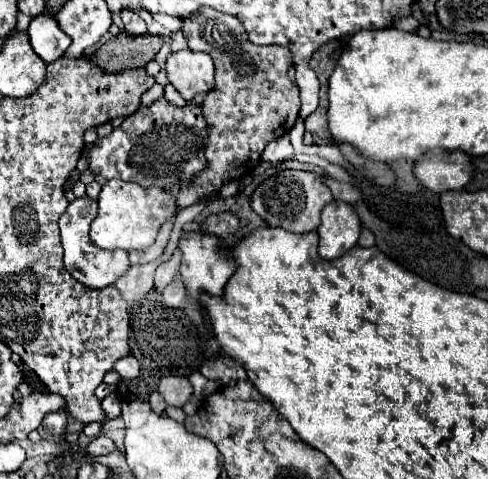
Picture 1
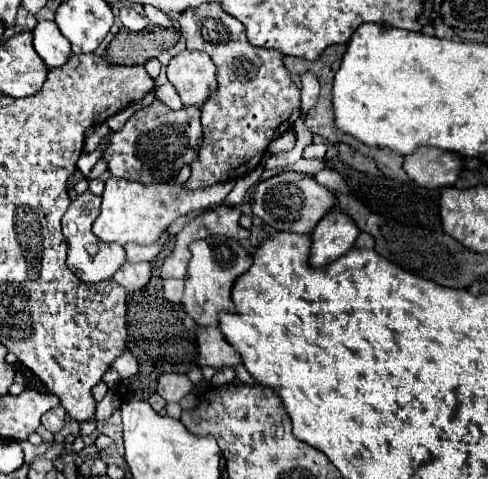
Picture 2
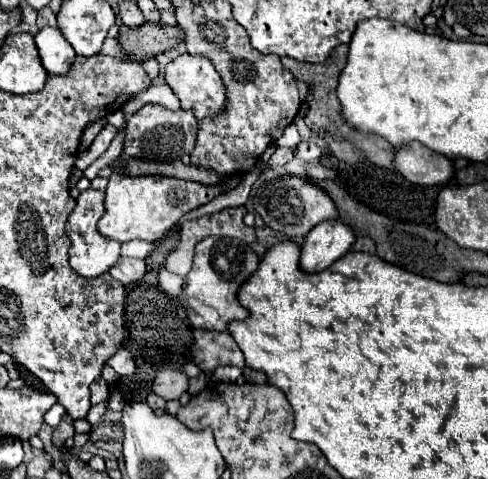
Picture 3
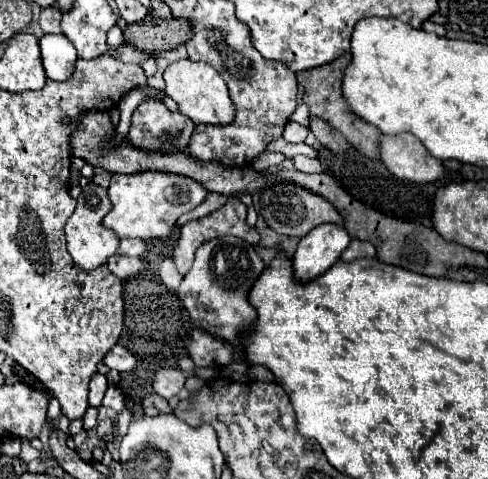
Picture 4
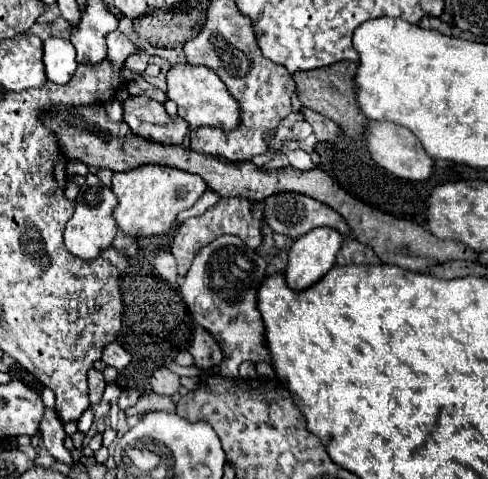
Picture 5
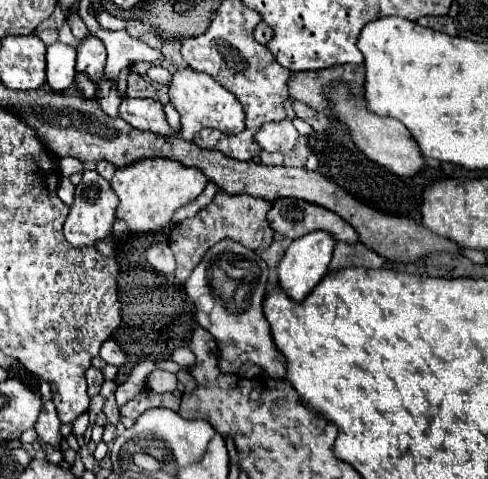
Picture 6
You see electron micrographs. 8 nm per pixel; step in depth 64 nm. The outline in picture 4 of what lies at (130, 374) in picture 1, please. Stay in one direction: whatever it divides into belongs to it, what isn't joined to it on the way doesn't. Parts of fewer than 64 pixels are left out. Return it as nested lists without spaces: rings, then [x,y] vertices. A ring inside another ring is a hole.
[[[114,346],[114,348],[108,352],[108,356],[104,358],[104,364],[106,364],[108,368],[118,370],[120,374],[124,374],[124,372],[132,372],[132,370],[134,370],[136,358],[134,358],[126,348]]]

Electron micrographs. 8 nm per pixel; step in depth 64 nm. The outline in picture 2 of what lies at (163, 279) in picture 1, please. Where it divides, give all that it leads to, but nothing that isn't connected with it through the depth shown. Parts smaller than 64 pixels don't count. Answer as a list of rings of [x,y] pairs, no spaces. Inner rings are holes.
[[[178,240],[174,252],[164,260],[160,268],[160,278],[182,278],[186,274],[186,266],[190,260],[188,244],[194,240]]]

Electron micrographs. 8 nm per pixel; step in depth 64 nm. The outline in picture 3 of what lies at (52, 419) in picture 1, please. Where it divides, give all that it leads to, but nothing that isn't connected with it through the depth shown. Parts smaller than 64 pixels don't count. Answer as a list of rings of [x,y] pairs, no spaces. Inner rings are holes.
[[[54,404],[46,414],[44,414],[44,422],[48,424],[48,426],[52,426],[52,428],[56,428],[58,424],[60,424],[60,420],[62,420],[62,416],[64,416],[64,408],[60,406],[60,404]]]

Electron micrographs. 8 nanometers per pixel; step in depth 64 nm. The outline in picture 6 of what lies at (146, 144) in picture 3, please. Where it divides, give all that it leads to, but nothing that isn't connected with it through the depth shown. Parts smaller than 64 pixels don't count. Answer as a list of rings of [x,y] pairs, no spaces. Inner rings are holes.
[[[124,98],[120,104],[120,118],[142,132],[154,132],[164,138],[178,136],[164,114],[164,106],[152,98]]]

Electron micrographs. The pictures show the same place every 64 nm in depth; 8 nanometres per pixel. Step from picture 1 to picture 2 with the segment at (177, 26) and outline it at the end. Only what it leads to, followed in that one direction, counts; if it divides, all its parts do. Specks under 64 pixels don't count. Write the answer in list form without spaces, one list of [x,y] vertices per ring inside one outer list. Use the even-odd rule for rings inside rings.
[[[144,6],[144,12],[146,12],[146,16],[148,16],[154,24],[158,24],[158,26],[162,26],[162,28],[174,28],[174,24],[172,24],[172,20],[168,18],[168,14],[164,14],[164,12],[160,12],[160,10],[152,8],[152,6]]]

